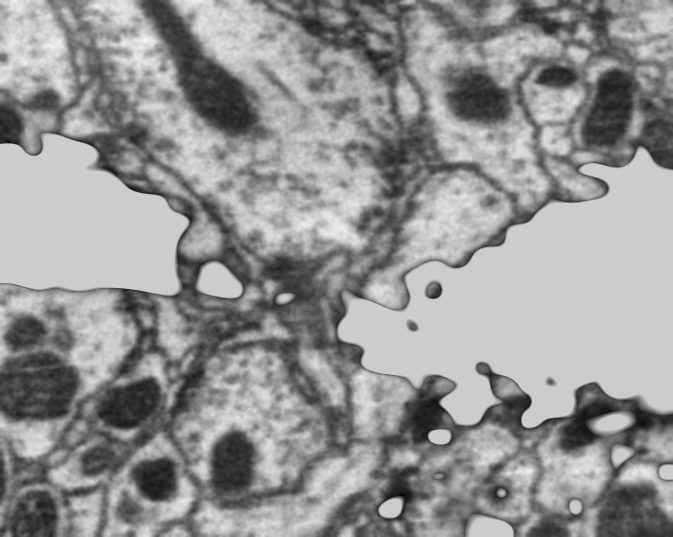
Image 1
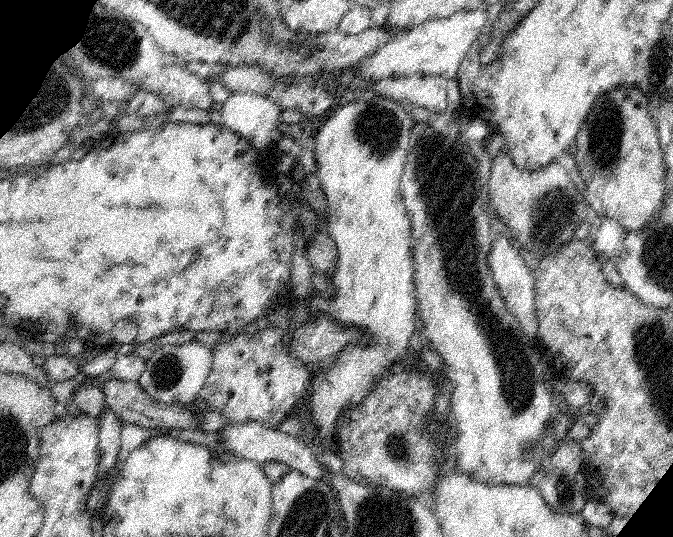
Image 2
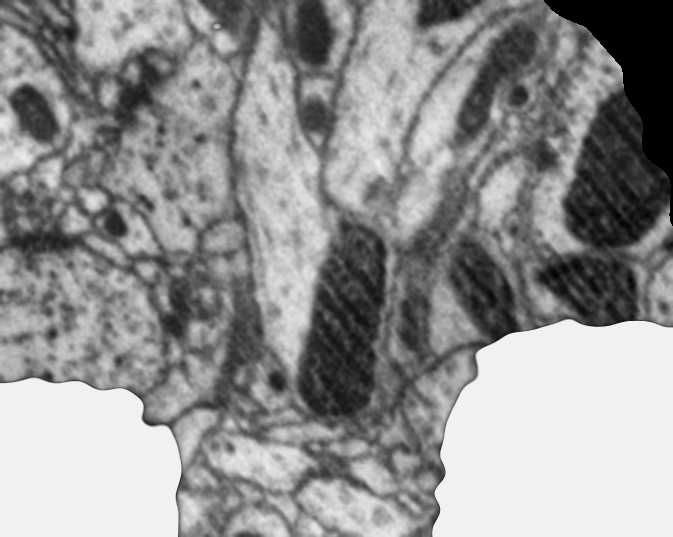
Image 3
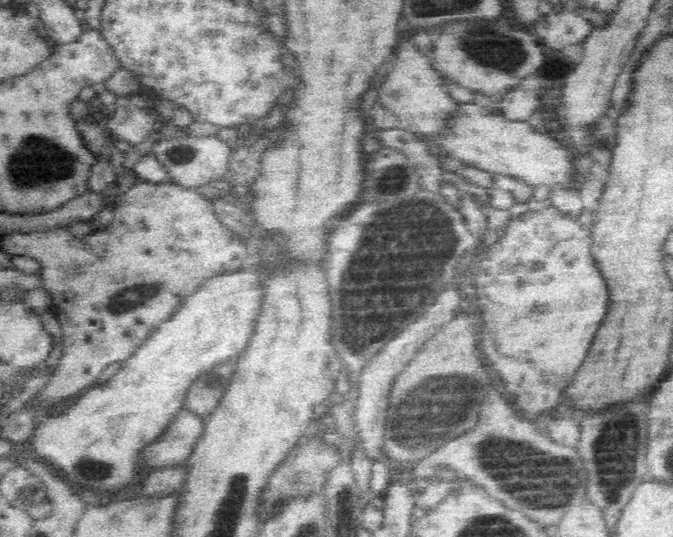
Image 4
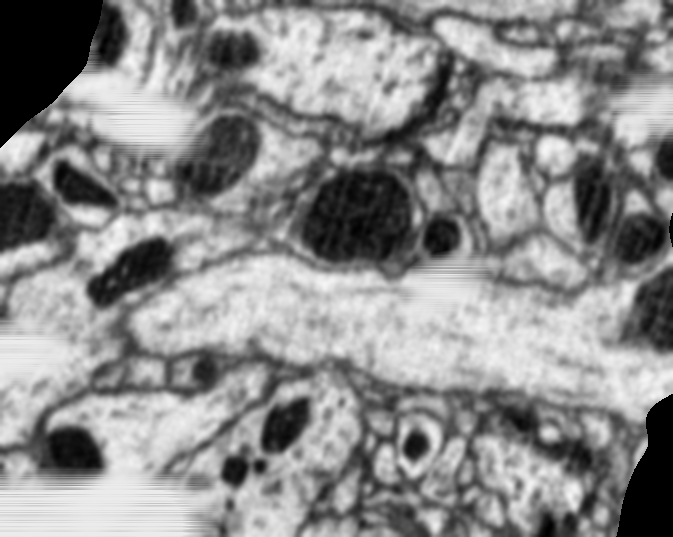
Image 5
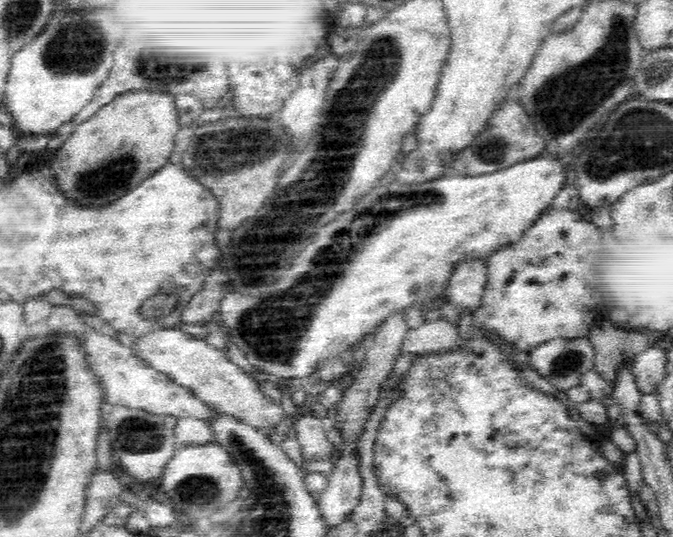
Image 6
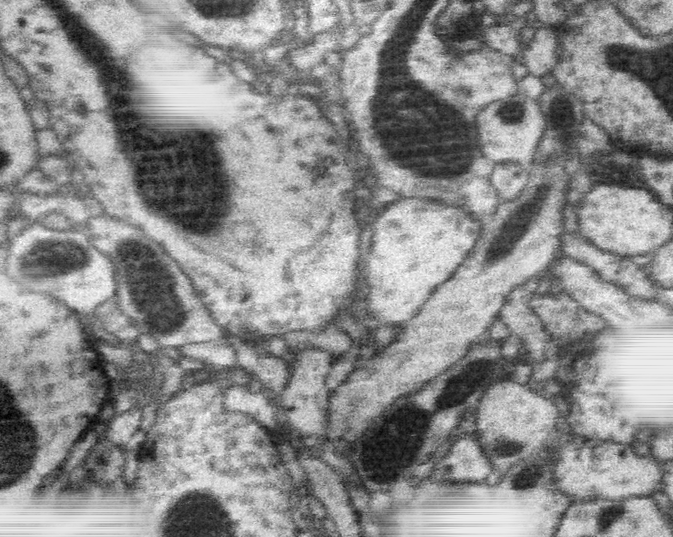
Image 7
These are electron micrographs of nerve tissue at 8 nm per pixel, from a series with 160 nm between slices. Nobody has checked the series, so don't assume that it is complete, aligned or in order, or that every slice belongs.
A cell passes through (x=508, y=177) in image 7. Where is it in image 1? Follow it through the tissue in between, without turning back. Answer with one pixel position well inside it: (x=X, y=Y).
(x=555, y=140)

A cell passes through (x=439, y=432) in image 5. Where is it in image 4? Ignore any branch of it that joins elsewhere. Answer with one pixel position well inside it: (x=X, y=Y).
(x=195, y=161)

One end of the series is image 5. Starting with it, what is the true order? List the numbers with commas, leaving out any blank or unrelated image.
5, 4, 3, 6, 2, 1, 7

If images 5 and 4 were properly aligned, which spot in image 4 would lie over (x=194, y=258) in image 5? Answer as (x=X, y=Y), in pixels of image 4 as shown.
(x=309, y=408)

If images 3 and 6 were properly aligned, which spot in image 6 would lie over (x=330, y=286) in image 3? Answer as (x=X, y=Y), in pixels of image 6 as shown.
(x=366, y=262)

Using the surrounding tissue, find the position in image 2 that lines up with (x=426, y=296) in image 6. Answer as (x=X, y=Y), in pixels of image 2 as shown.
(x=304, y=289)

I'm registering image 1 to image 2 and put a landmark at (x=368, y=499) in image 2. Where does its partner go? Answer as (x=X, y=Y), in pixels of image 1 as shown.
(x=173, y=434)

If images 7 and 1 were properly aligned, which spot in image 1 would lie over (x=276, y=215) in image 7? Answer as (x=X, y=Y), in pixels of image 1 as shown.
(x=330, y=173)

